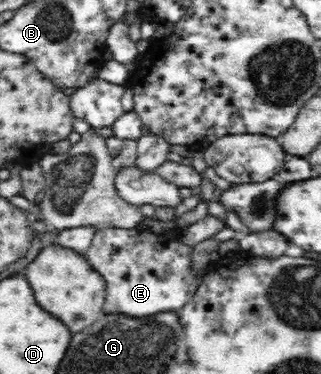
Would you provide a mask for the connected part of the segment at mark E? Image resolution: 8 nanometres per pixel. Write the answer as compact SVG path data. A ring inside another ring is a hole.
M144 226L96 230L84 257L105 282L102 313L150 317L162 311L177 312L194 295L199 280L190 269L191 247L181 243L181 228L158 234Z

